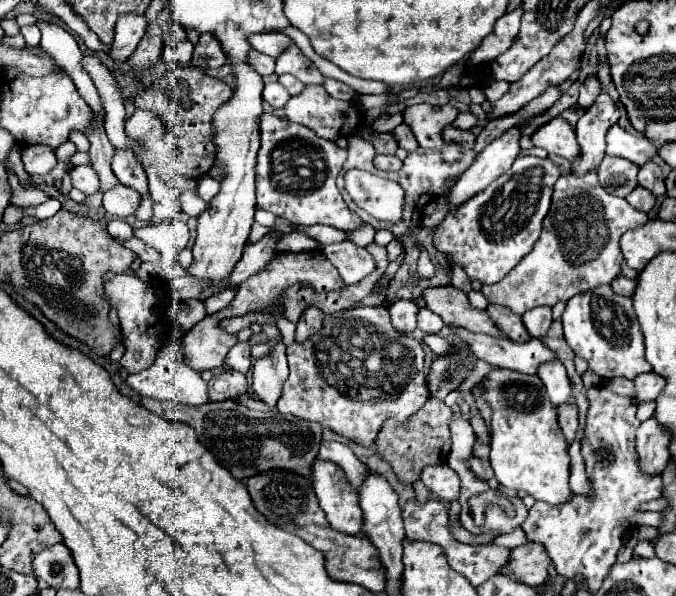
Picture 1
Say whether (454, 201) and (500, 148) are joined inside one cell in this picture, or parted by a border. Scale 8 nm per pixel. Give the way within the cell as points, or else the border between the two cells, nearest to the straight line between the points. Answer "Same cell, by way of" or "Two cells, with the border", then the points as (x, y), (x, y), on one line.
Same cell, by way of (473, 175)

